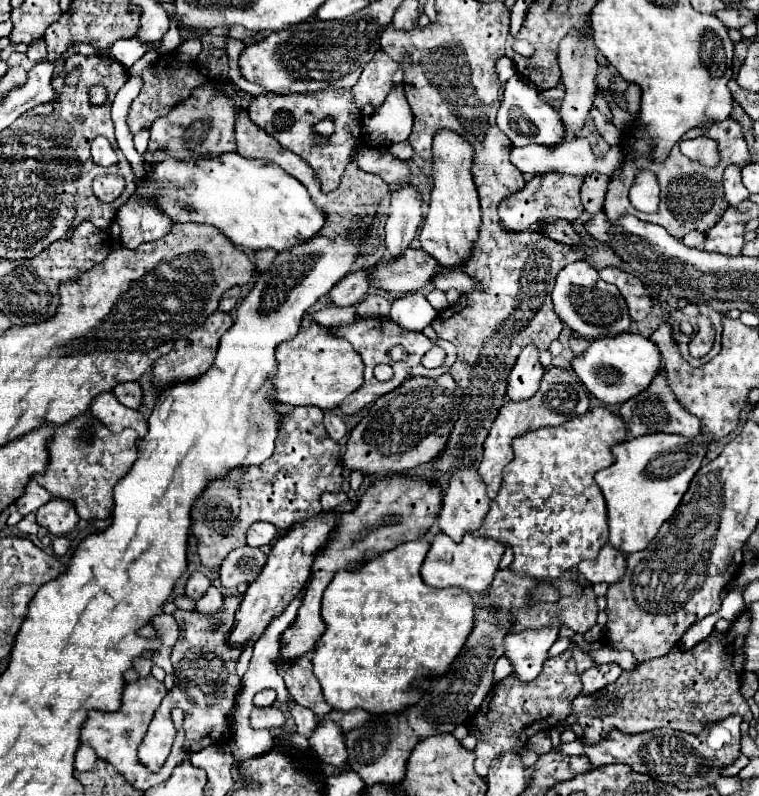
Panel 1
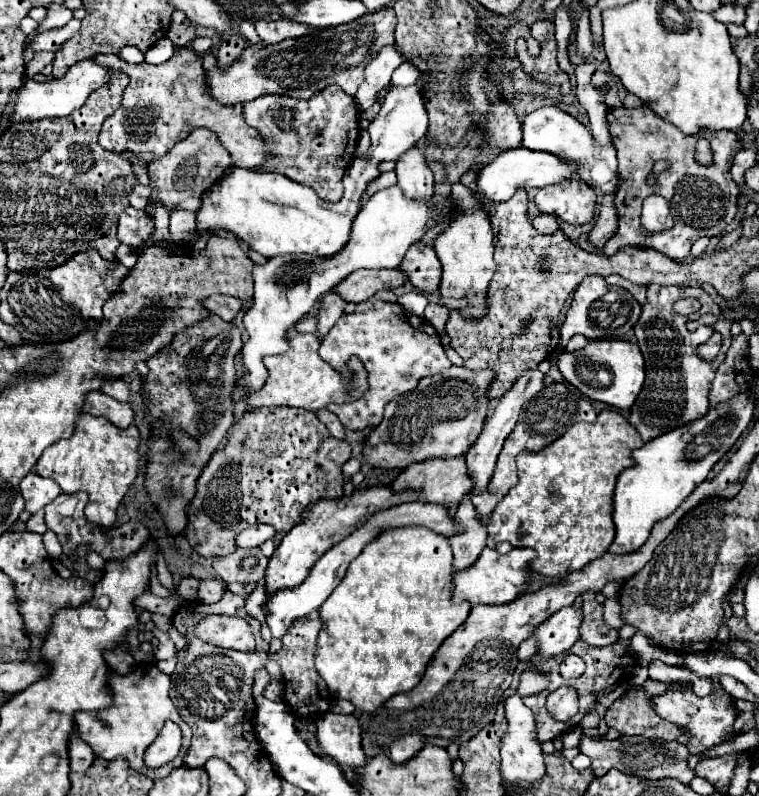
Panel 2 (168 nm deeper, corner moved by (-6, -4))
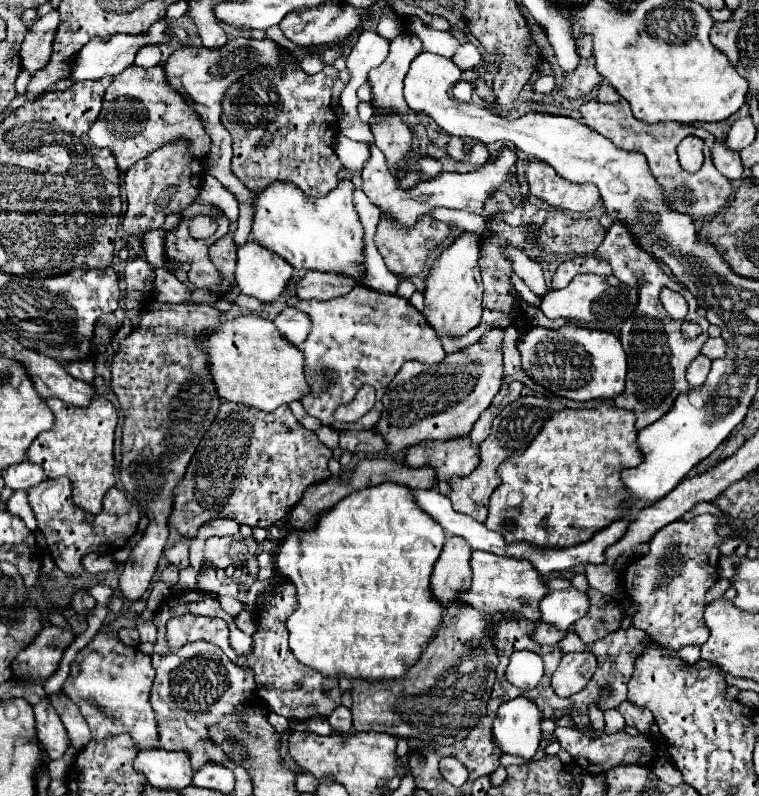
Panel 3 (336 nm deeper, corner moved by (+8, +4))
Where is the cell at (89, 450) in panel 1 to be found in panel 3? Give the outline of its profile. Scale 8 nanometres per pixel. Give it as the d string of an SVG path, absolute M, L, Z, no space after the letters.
M95 397L87 407L65 405L61 399L45 399L55 415L49 431L43 431L27 449L27 457L39 463L47 477L69 477L73 501L87 513L101 513L103 495L113 487L113 433L117 427L117 411L105 397Z

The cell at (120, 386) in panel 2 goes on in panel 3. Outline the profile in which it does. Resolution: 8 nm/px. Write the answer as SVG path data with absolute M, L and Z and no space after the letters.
M71 361L65 363L65 371L71 373L71 377L77 377L79 381L91 383L95 377L95 365L93 361Z

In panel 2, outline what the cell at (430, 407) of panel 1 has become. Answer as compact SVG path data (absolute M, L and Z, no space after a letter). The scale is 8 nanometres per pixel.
M449 367L433 377L421 379L413 391L401 393L385 407L383 421L365 439L363 459L381 469L405 469L427 459L463 455L483 429L487 415L485 391L491 379L491 371L475 373L463 367Z

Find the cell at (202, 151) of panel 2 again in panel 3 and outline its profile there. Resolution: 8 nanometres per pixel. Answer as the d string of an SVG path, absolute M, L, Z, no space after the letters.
M173 141L163 145L159 151L137 161L133 169L125 173L127 191L127 213L123 217L123 229L127 235L139 239L145 231L163 229L165 217L183 211L199 195L199 185L203 177L203 165L191 157L185 141Z

